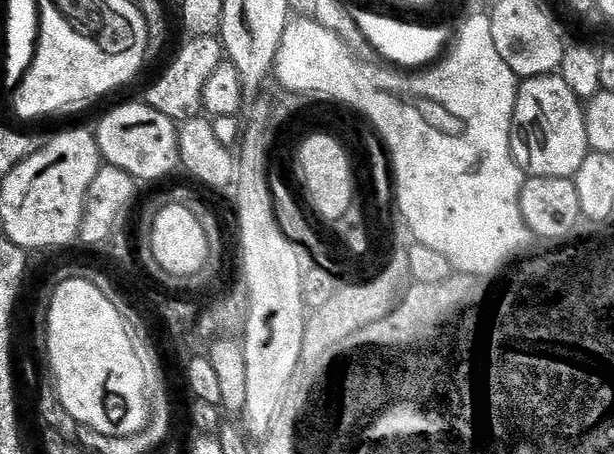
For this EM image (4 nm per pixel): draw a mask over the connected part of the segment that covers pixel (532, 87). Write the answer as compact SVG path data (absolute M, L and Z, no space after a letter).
M561 74L533 75L526 77L531 79L523 78L519 82L514 111L514 126L519 132L522 130L522 143L526 146L525 166L528 171L530 166L531 176L540 179L573 179L580 165L584 165L587 155L591 152L583 100L579 99L576 93L572 93L572 89L568 89L568 81L564 81Z

